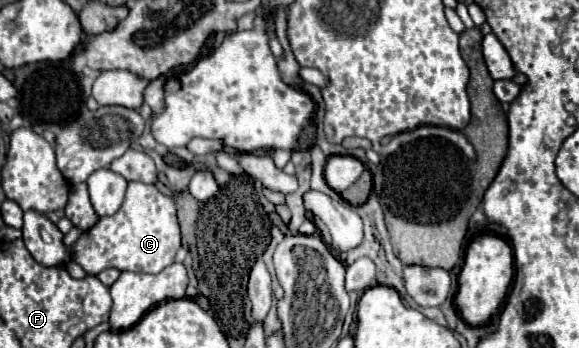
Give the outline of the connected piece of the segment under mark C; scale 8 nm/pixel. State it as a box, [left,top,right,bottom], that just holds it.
[72,182,180,276]

